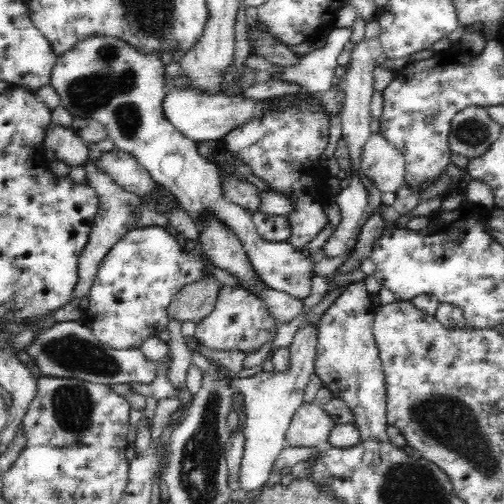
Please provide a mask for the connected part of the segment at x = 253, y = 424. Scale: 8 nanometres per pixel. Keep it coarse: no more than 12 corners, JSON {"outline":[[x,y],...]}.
{"outline":[[316,324],[289,369],[229,378],[245,400],[242,490],[260,488],[315,370]]}

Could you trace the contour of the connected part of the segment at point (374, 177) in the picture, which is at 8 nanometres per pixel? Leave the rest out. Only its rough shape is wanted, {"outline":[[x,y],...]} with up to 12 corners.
{"outline":[[382,133],[362,149],[361,172],[380,192],[403,185],[403,154]]}

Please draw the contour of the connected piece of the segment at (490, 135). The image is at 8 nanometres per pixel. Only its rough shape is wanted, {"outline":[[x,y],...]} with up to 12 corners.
{"outline":[[466,107],[452,119],[450,151],[482,156],[501,127],[486,108]]}

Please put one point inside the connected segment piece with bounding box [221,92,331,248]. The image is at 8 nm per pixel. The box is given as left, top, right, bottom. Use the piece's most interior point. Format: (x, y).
(277, 145)

